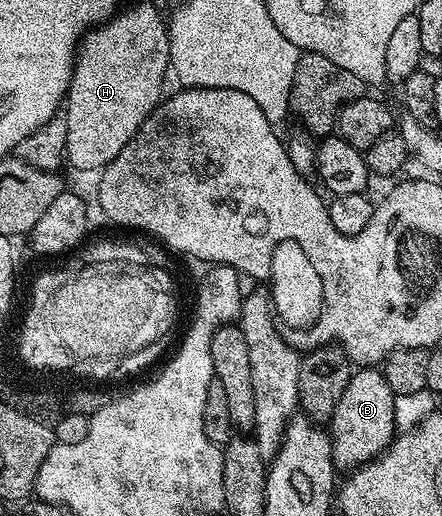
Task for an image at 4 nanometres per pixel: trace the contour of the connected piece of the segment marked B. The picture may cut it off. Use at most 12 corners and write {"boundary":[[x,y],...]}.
{"boundary":[[355,371],[330,423],[332,458],[351,472],[398,433],[396,395]]}

